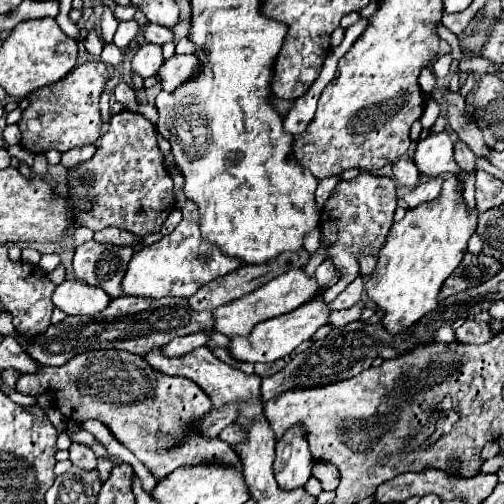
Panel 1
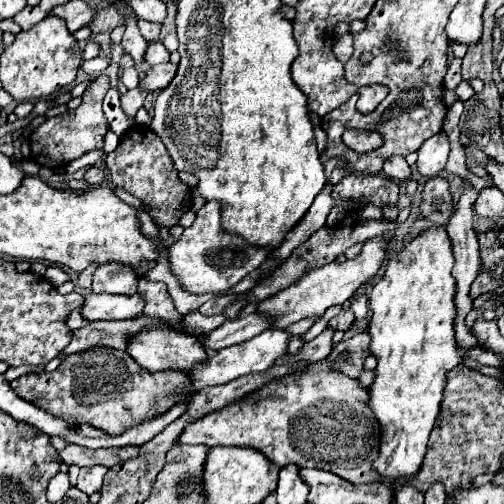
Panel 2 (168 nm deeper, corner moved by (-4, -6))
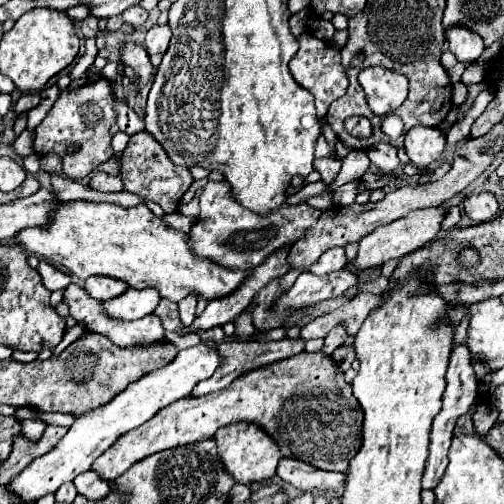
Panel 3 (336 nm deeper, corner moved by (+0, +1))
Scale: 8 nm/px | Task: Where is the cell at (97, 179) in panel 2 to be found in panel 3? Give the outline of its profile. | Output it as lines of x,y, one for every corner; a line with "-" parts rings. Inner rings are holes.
98,171
92,175
90,179
90,187
94,187
96,191
122,191
122,179
120,177
112,177
104,171

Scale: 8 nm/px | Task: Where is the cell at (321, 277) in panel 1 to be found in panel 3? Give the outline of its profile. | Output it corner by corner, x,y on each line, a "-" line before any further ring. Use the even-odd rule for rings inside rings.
335,247
326,251
310,268
310,272
322,276
343,269
348,262
343,247

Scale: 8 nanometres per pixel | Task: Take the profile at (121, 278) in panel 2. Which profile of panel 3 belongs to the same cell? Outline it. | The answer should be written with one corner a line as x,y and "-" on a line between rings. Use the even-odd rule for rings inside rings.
88,277
84,283
86,283
84,289
98,301
118,297
128,289
128,285
124,285
124,281
116,281
112,277

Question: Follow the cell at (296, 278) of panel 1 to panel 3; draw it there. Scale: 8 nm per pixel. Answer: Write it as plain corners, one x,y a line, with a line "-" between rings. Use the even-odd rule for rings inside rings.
430,207
430,209
418,209
418,211
412,211
388,225
382,225
382,227
376,227
372,233
368,233
368,237
362,237
360,239
360,249
358,249
358,255
354,261
348,261
344,269
352,271
352,273
358,273
358,271
370,271
370,269
376,269
380,265
384,265
386,261
390,259
396,259
396,257
402,257
406,253
412,253
416,251
418,247
422,247
424,243
432,241
440,229
440,223
444,219
444,213
446,209
442,207

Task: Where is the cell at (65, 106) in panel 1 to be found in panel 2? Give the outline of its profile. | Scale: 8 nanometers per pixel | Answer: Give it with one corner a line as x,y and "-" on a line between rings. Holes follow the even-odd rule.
98,76
90,84
90,88
84,92
84,100
76,110
48,118
44,124
40,124
36,128
36,132
30,136
30,150
32,150
30,160
54,170
54,168
60,168
60,166
80,158
82,154
86,154
94,148
102,148
104,146
104,134
108,132
108,122
106,122
106,116
102,112
102,100
104,100
104,94
108,90
110,90
108,76

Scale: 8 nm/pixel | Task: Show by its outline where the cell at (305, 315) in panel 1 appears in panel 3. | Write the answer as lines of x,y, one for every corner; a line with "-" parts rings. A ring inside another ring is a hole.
200,343
190,349
182,349
170,365
156,369
156,371
144,375
142,379
138,379
136,383
128,385
110,403
106,403
94,411
88,411
84,415
78,415
74,425
68,429
68,433
60,439
60,443
46,455
34,459
20,475
16,475
8,483
8,489
24,501
38,501
42,495
58,491
58,487
62,483
72,481
78,473
84,473
86,469
90,469
94,459
100,457
120,435
146,423
152,415
156,415
166,405
174,403
182,397
188,397
190,391
194,389
194,385
198,385
200,381
204,381
204,379
212,377
212,373
216,373
216,369
220,367
220,361
222,361
222,357
216,353
216,349
210,349
206,343

